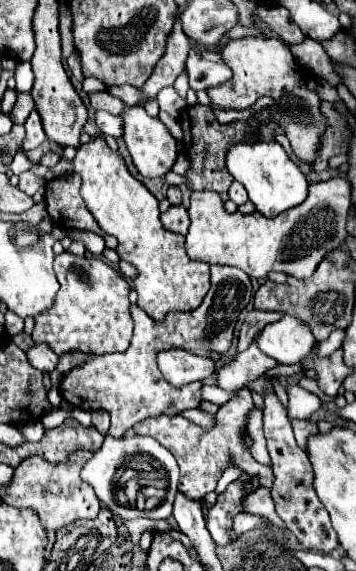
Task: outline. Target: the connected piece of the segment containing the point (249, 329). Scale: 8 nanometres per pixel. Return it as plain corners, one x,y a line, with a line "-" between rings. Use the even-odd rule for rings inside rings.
257,309
249,311
243,325
241,325
241,339
239,339
239,345
237,345
237,351
245,351
249,347
249,343
255,339
255,335
267,325
267,323
273,323
277,319
281,319
283,313
259,313

